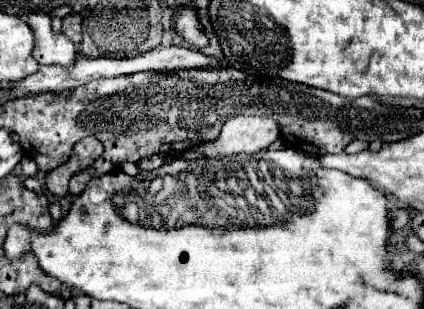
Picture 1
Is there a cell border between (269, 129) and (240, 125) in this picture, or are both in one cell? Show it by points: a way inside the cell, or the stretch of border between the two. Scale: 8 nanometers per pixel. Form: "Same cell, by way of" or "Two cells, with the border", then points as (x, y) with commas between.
Same cell, by way of (256, 125)

